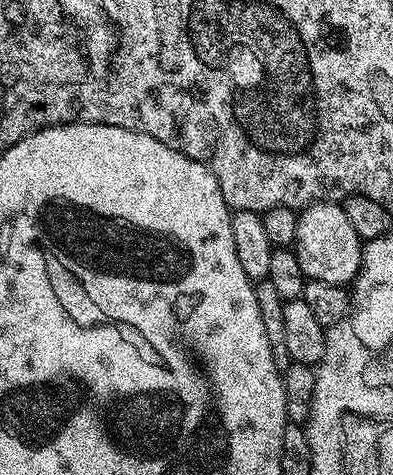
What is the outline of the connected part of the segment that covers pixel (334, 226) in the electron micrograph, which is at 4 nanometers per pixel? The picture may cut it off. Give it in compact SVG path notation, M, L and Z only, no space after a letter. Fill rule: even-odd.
M334 201L309 203L297 212L296 237L292 250L306 279L326 281L328 285L353 284L362 264L363 240L359 239L352 221L348 221L345 206Z

